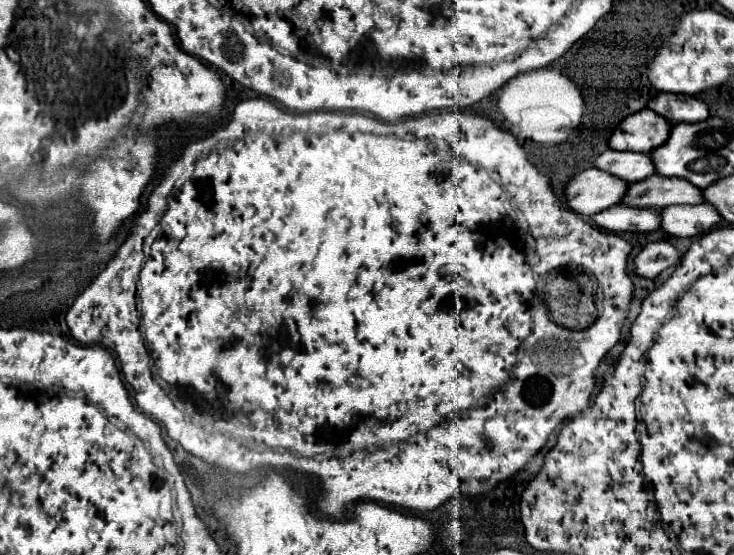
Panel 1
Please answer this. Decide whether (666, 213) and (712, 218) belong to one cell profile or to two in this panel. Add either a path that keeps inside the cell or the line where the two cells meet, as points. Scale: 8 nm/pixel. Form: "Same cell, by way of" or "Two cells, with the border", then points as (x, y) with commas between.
Same cell, by way of (707, 217)

